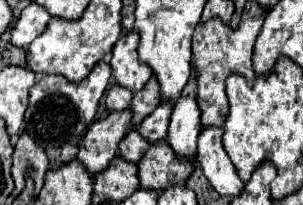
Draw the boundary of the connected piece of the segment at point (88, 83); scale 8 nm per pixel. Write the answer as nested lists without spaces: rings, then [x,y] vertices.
[[[99,62],[93,72],[81,82],[67,82],[63,80],[63,76],[43,76],[29,92],[29,106],[25,110],[25,132],[29,132],[33,140],[39,138],[39,144],[45,150],[63,146],[65,142],[77,144],[77,140],[73,138],[81,138],[89,128],[109,80],[111,66],[105,62]]]

